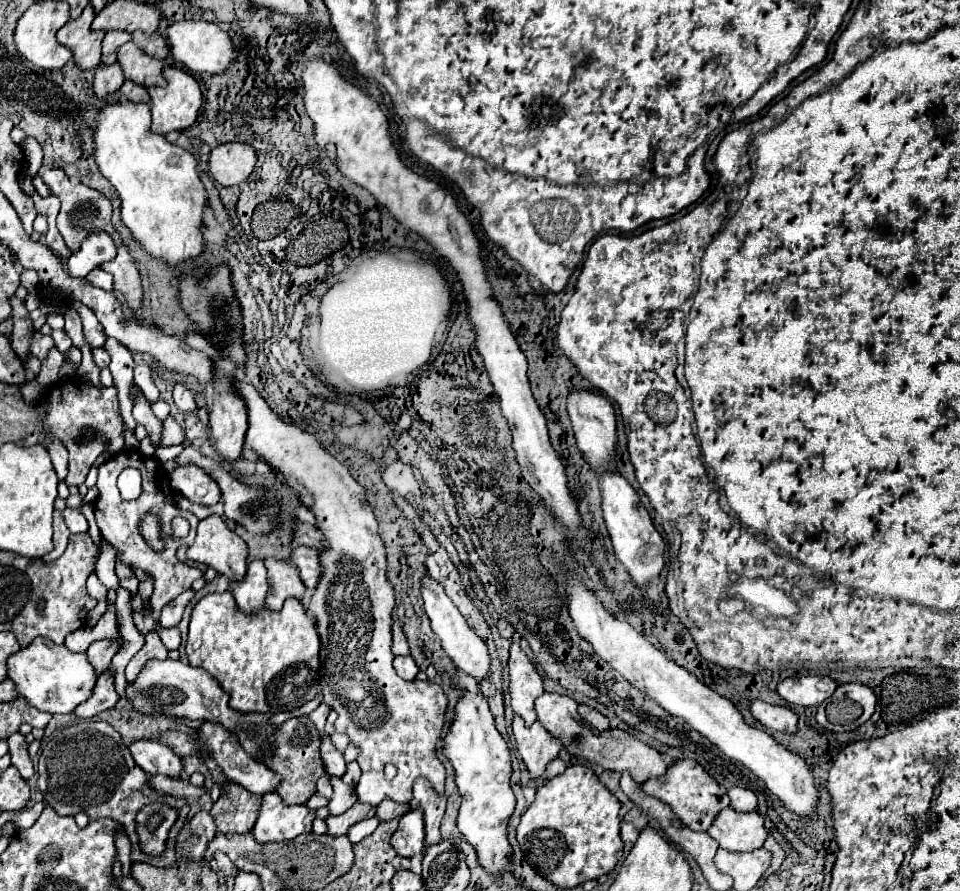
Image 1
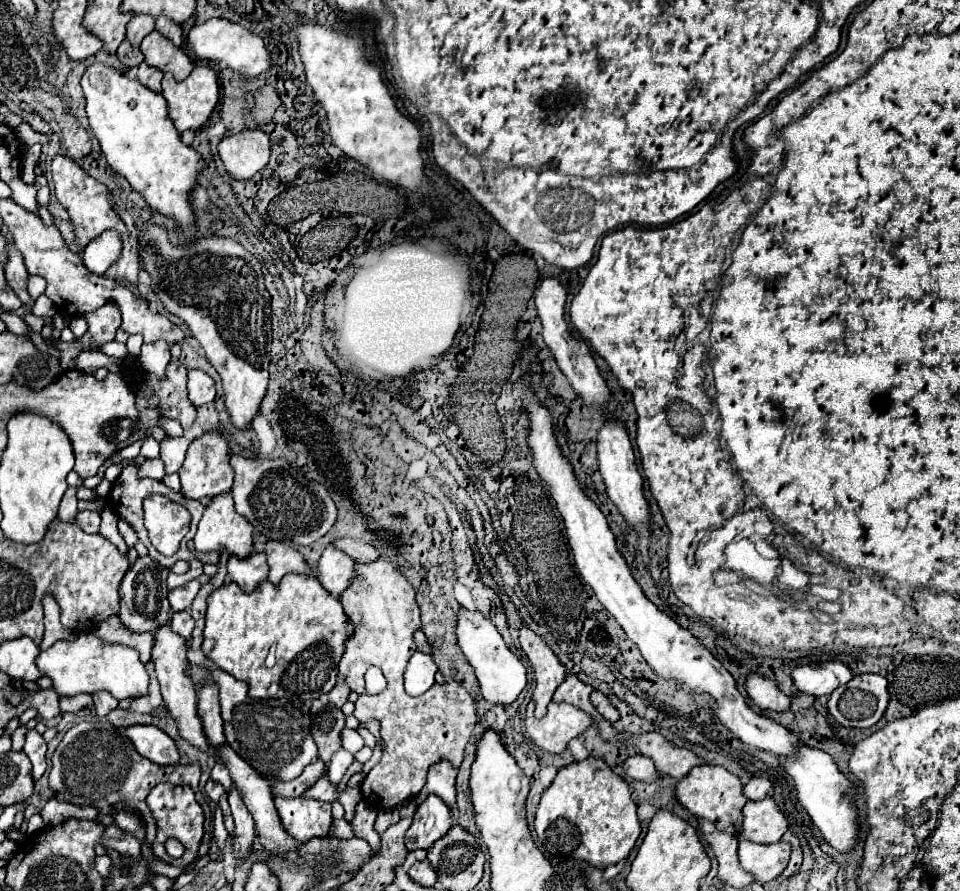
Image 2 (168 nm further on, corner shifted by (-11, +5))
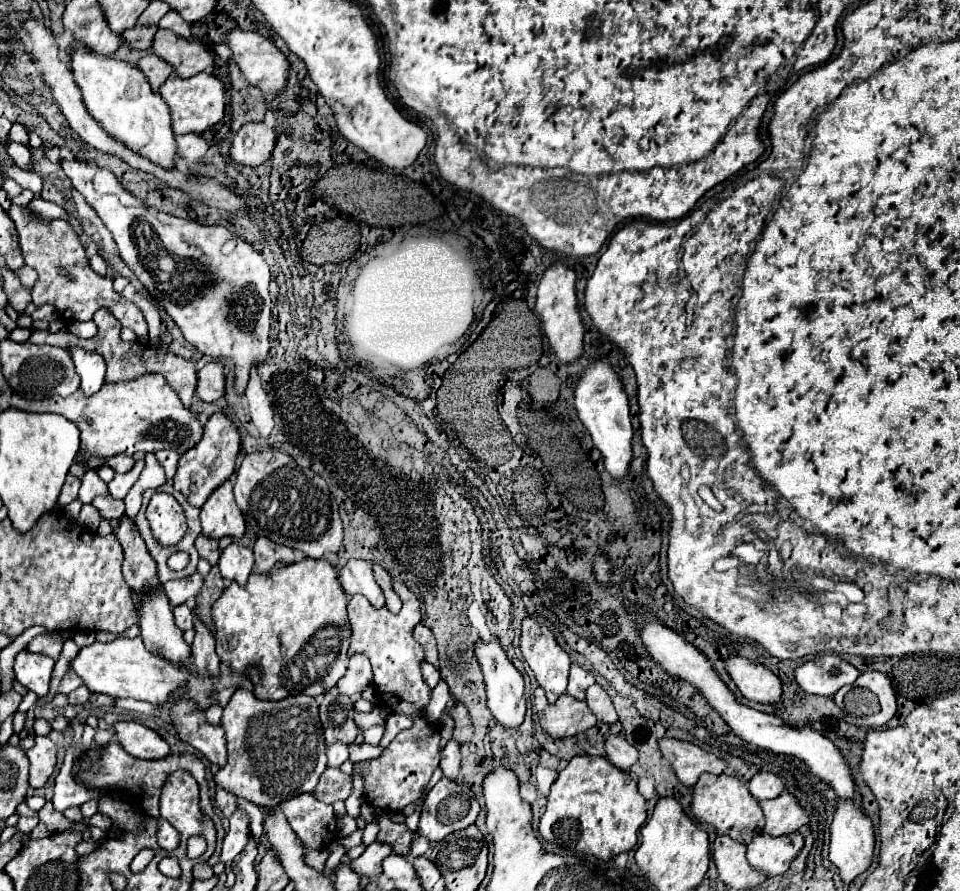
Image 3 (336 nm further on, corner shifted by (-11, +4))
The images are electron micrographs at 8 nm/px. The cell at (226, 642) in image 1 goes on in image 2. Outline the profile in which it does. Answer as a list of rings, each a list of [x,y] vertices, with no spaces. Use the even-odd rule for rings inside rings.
[[[289,573],[289,575],[285,575],[285,577],[281,579],[279,585],[273,585],[273,583],[269,583],[269,581],[259,583],[259,587],[257,587],[253,593],[243,593],[237,583],[229,583],[229,585],[223,585],[223,587],[215,589],[215,591],[209,595],[207,605],[209,605],[209,607],[207,607],[207,625],[205,625],[205,633],[203,633],[203,635],[205,635],[203,653],[205,653],[207,659],[211,659],[211,661],[213,661],[219,669],[223,669],[225,673],[233,675],[233,677],[239,679],[239,681],[249,681],[249,697],[253,697],[253,699],[269,699],[269,697],[271,697],[271,691],[269,691],[271,685],[273,685],[273,697],[275,697],[275,699],[279,699],[279,697],[287,697],[287,699],[297,697],[297,699],[301,699],[301,701],[317,699],[319,695],[329,693],[329,691],[333,689],[333,685],[335,685],[335,681],[337,681],[337,663],[339,663],[339,659],[343,657],[343,645],[347,643],[347,637],[351,637],[351,621],[347,621],[347,613],[343,611],[341,601],[339,601],[337,597],[329,595],[329,593],[323,589],[323,585],[319,583],[319,579],[317,579],[315,575]],[[271,645],[277,647],[277,665],[271,667],[271,669],[267,669],[265,657],[267,657]]]

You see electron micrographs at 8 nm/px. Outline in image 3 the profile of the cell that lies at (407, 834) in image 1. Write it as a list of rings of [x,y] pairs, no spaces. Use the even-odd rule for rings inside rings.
[[[441,778],[431,792],[427,794],[427,798],[423,800],[423,808],[421,808],[421,822],[415,834],[425,836],[429,842],[439,842],[443,840],[447,834],[455,832],[455,830],[463,830],[467,826],[471,826],[475,822],[479,814],[479,802],[475,800],[475,794],[471,792],[471,788],[467,784],[459,784],[459,782],[447,782],[445,778]]]

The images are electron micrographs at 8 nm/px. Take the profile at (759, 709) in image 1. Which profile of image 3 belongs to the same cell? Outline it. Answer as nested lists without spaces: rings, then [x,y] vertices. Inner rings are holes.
[[[733,656],[727,662],[727,672],[747,700],[761,704],[775,704],[781,700],[781,682],[769,668],[753,660]]]

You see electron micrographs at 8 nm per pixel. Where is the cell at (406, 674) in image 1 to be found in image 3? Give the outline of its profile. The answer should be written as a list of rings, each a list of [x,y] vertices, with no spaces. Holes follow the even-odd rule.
[[[421,660],[421,674],[423,674],[423,680],[427,682],[427,686],[431,686],[431,688],[437,686],[437,682],[439,682],[439,670],[433,664]]]

